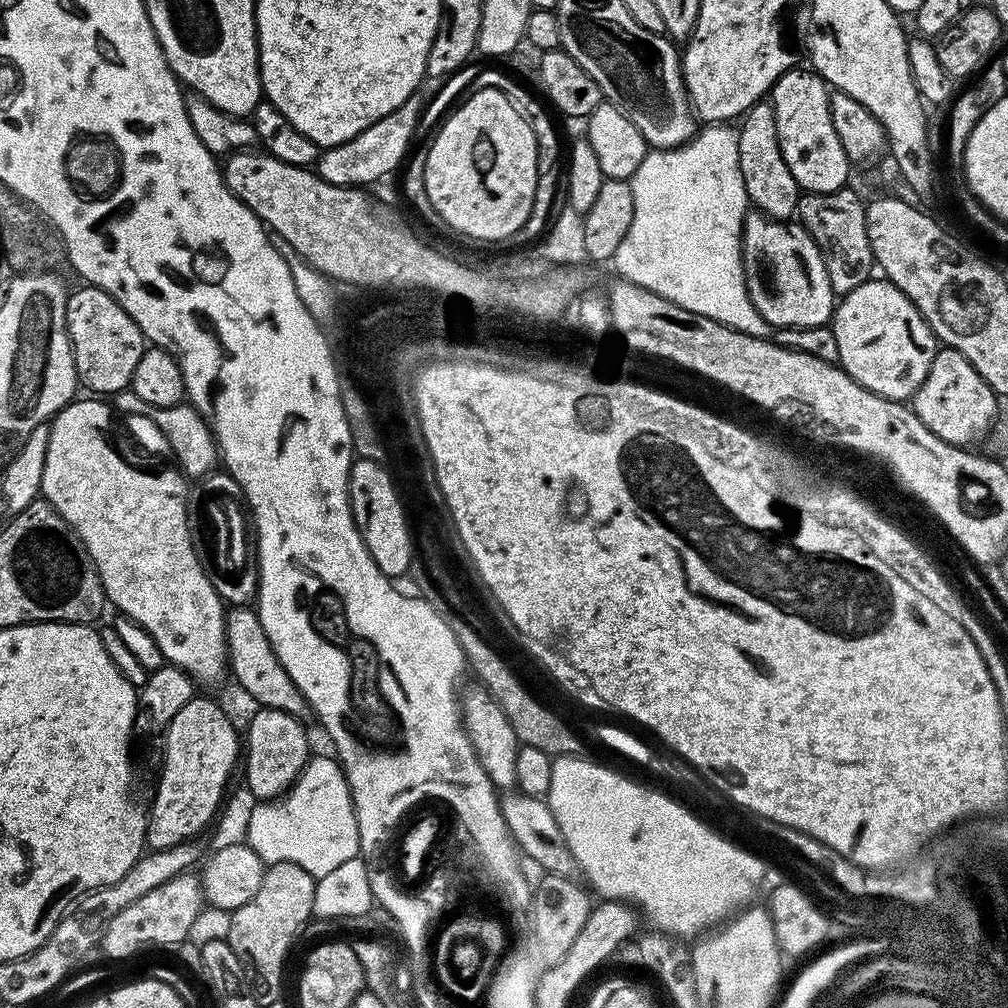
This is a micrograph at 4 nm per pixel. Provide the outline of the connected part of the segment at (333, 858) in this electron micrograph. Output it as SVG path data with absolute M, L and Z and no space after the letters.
M313 755L296 777L295 784L283 793L281 800L273 798L253 807L249 814L246 843L259 854L265 865L294 862L294 866L302 866L306 874L319 878L330 874L330 870L338 870L342 862L350 862L361 855L356 808L352 804L348 779L344 777L339 760L328 756Z

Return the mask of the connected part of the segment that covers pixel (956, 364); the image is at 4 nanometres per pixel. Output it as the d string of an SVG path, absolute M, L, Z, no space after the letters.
M941 347L930 362L930 370L912 397L910 407L938 438L948 444L972 446L975 440L983 436L985 439L991 429L998 415L998 397L996 391L982 378L982 374L978 374L978 370L974 370L974 366L970 366L970 362L966 362L958 350Z

